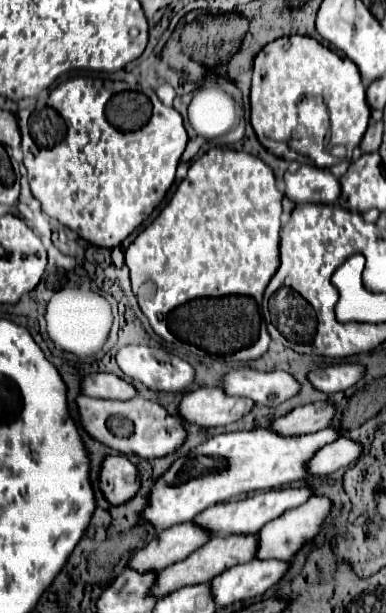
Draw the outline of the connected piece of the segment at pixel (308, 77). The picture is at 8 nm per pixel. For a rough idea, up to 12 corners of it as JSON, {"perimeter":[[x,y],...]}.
{"perimeter":[[313,37],[255,57],[251,125],[329,167],[369,113],[357,65]]}

